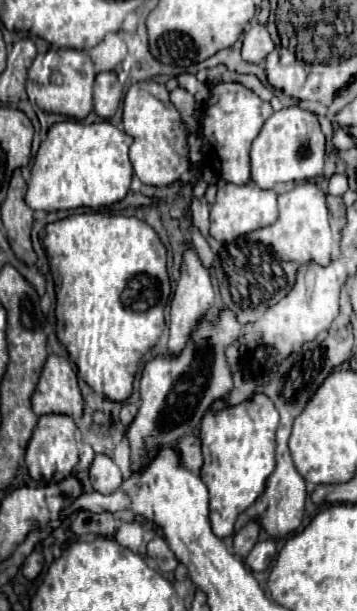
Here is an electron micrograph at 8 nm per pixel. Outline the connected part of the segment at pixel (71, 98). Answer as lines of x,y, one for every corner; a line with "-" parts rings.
69,48
49,50
43,55
37,55
28,70
27,95
34,107
45,112
65,114
70,117
69,120
83,121
93,110
93,80
95,80
93,60
85,50
69,50

